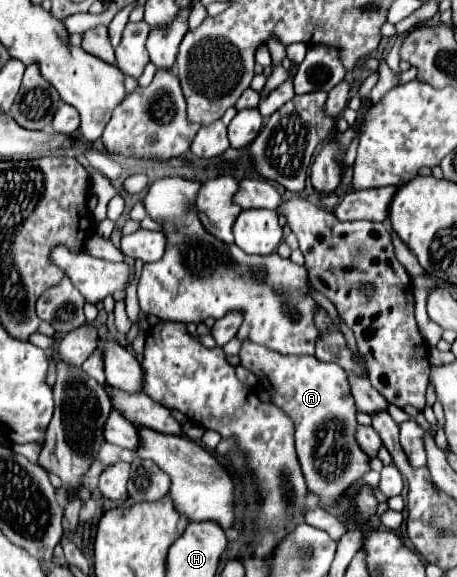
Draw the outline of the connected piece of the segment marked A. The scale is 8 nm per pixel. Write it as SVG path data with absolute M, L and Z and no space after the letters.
M244 341L240 365L252 371L268 389L274 405L290 415L296 425L296 451L308 483L308 491L318 497L324 511L344 513L342 499L370 471L370 457L356 441L356 405L350 393L348 373L338 365L322 365L314 355L280 355L258 343Z

